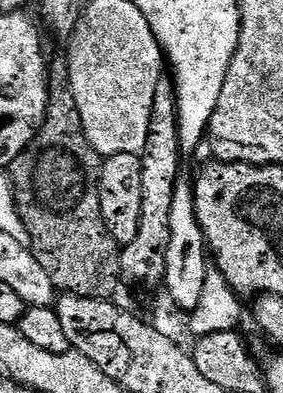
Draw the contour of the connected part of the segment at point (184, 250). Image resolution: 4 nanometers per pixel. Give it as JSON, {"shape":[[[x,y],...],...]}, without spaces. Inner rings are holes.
{"shape":[[[186,176],[179,177],[176,192],[172,192],[171,235],[168,236],[167,259],[161,285],[183,312],[191,312],[200,301],[204,276],[208,267],[208,247],[194,212],[194,184]]]}

